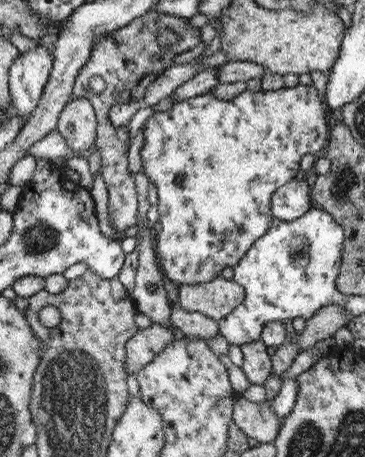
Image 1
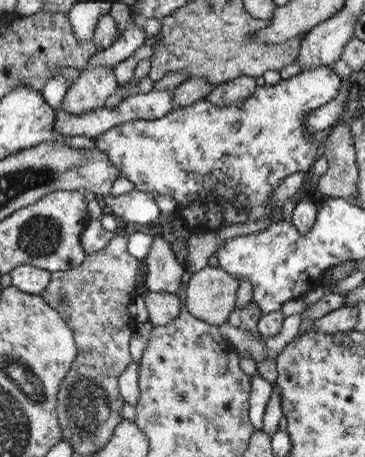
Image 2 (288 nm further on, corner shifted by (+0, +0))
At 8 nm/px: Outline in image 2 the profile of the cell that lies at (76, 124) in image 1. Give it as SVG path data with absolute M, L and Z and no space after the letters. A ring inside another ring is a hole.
M95 66L81 72L81 76L71 84L67 94L61 100L63 114L67 116L83 116L93 110L103 108L103 102L107 96L111 96L117 90L117 84L113 80L111 68Z

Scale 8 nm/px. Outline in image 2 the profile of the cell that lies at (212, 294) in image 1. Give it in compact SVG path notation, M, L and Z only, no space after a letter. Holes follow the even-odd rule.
M207 266L191 274L183 296L185 308L191 316L219 328L225 322L227 314L235 310L233 302L237 286L239 284L229 272L219 270L219 266Z

